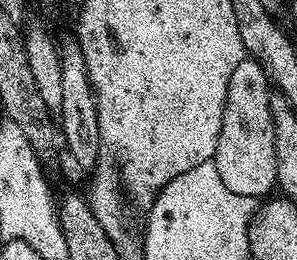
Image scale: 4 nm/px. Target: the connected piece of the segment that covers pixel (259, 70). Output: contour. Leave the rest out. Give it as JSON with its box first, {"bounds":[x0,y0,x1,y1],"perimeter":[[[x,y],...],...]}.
{"bounds":[212,60,277,199],"perimeter":[[[243,60],[239,67],[235,67],[235,71],[231,71],[227,99],[223,107],[223,123],[212,163],[215,171],[219,171],[219,179],[223,179],[223,184],[230,191],[235,191],[235,195],[265,199],[274,192],[277,184],[275,127],[270,96],[269,74],[258,61]]]}

